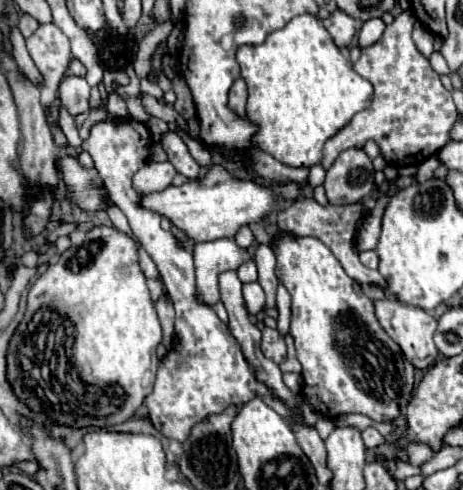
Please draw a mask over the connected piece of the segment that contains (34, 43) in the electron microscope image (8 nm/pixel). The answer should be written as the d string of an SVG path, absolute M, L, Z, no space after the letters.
M53 23L41 25L29 39L27 49L37 69L41 71L45 83L40 88L40 101L44 108L59 95L59 83L67 69L67 61L71 57L69 39L63 35L59 27Z

